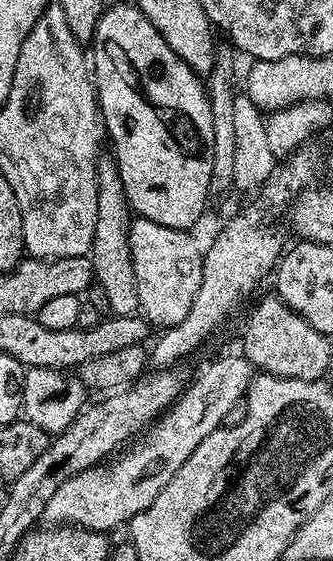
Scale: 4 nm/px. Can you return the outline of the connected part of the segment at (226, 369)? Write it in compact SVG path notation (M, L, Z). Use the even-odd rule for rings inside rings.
M238 352L208 363L195 376L194 383L183 389L178 401L129 449L119 453L109 464L99 464L93 470L66 478L64 484L56 488L52 500L48 500L48 508L44 508L41 521L103 532L113 532L117 526L125 527L130 519L142 514L144 508L160 496L164 484L168 484L168 480L176 476L180 464L196 452L200 440L225 423L232 404L245 399L255 373L255 367Z

